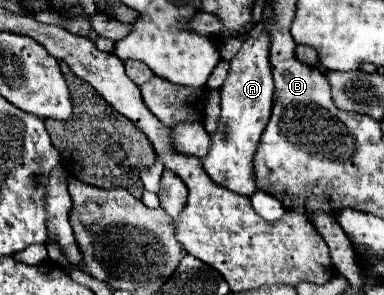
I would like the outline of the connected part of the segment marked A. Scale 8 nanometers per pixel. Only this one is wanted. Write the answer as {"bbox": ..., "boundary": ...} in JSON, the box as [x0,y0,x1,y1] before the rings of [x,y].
{"bbox":[203,30,273,196],"boundary":[[[267,30],[259,38],[245,38],[241,50],[231,60],[231,70],[221,86],[221,122],[219,130],[211,136],[211,150],[203,160],[203,168],[213,182],[251,196],[257,186],[253,182],[253,154],[259,138],[269,122],[273,104],[273,76],[269,68],[269,36]]]}

